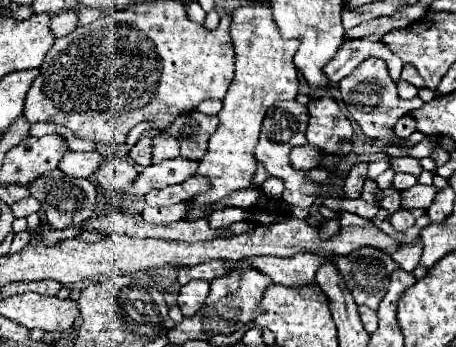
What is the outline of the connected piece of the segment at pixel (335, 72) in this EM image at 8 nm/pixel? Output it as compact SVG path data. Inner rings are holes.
M376 33L360 39L346 39L340 51L334 55L334 59L328 63L328 67L324 67L324 73L328 75L328 79L332 79L332 83L338 83L356 69L358 61L364 61L370 55L380 55L380 59L388 63L392 79L394 81L400 79L400 71L402 71L400 57L394 55L388 49L388 45L382 41L382 35Z

